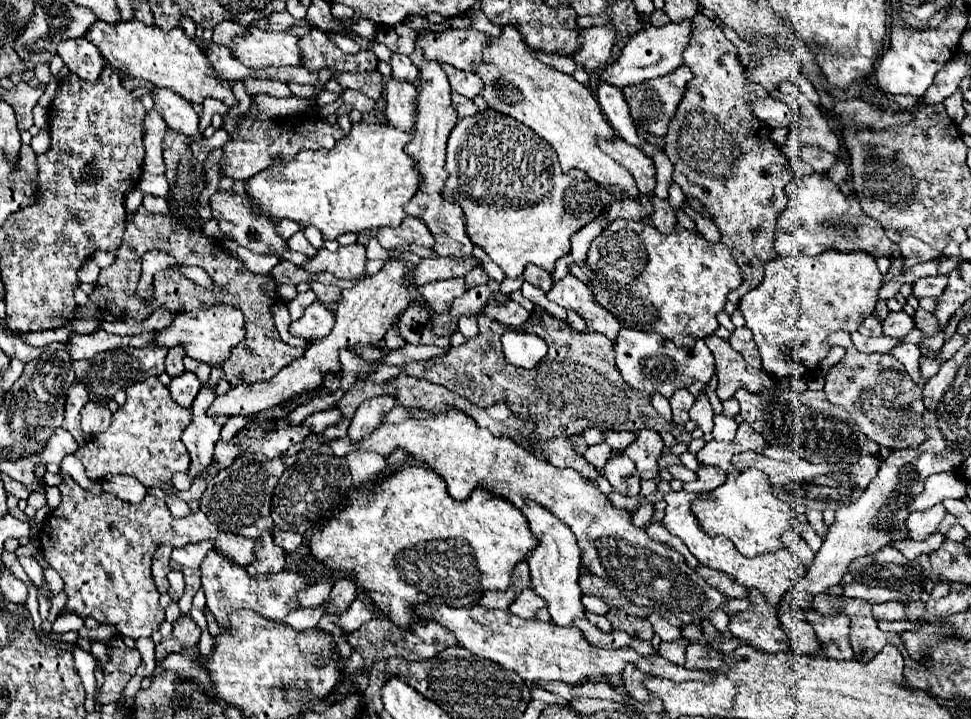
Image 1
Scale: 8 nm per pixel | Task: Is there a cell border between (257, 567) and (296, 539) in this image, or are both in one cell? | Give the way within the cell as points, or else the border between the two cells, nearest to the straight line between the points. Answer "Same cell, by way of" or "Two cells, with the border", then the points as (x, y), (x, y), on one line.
Two cells, with the border (274, 528), (275, 543), (278, 546), (285, 548), (285, 551), (287, 553)

